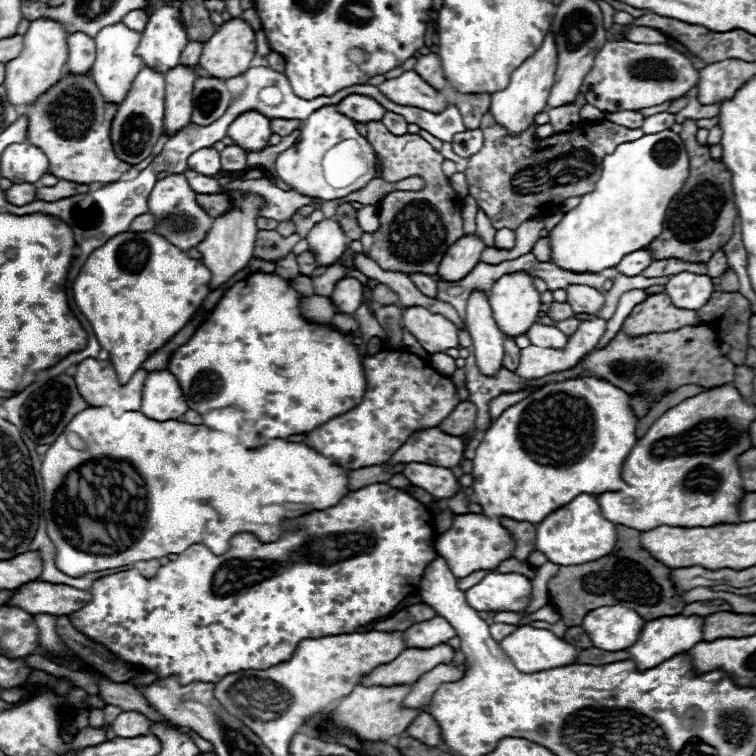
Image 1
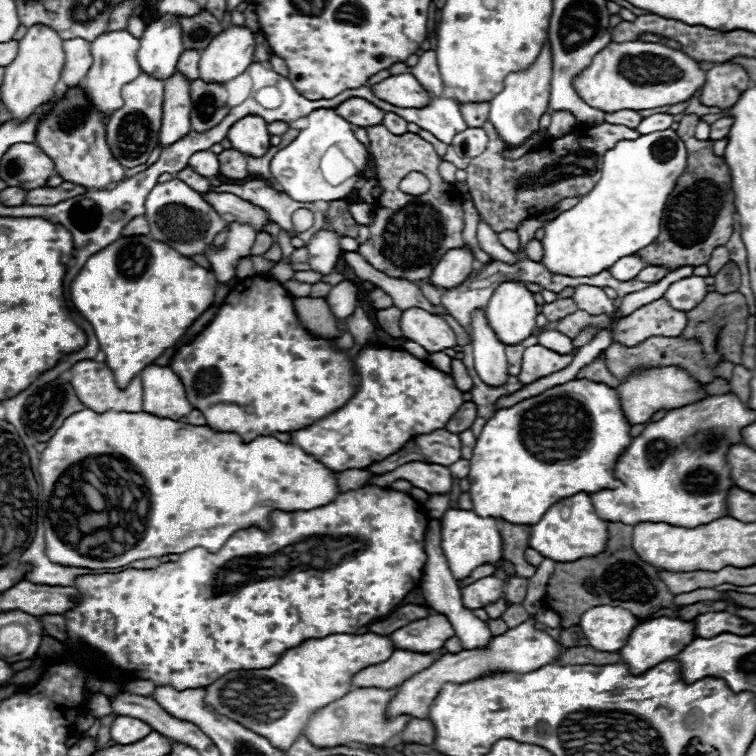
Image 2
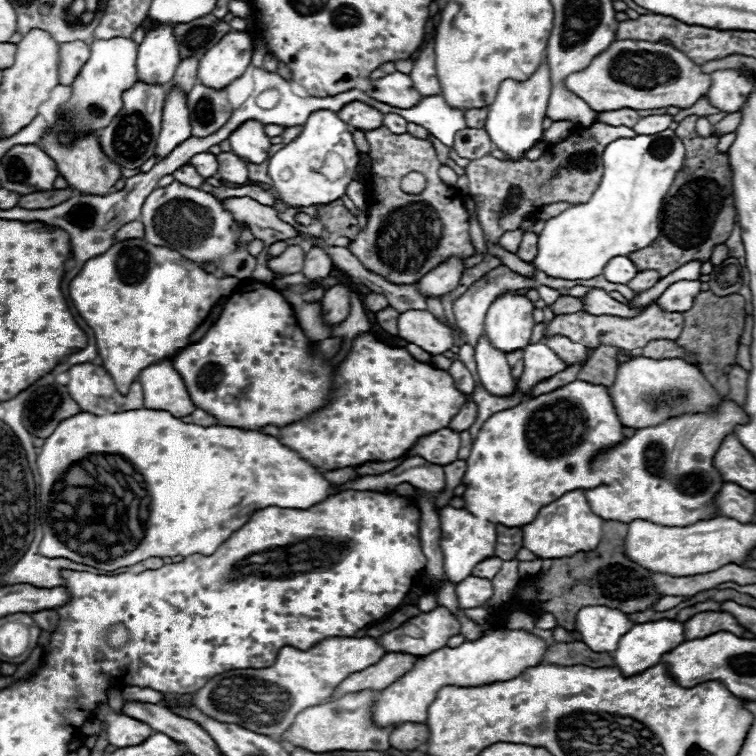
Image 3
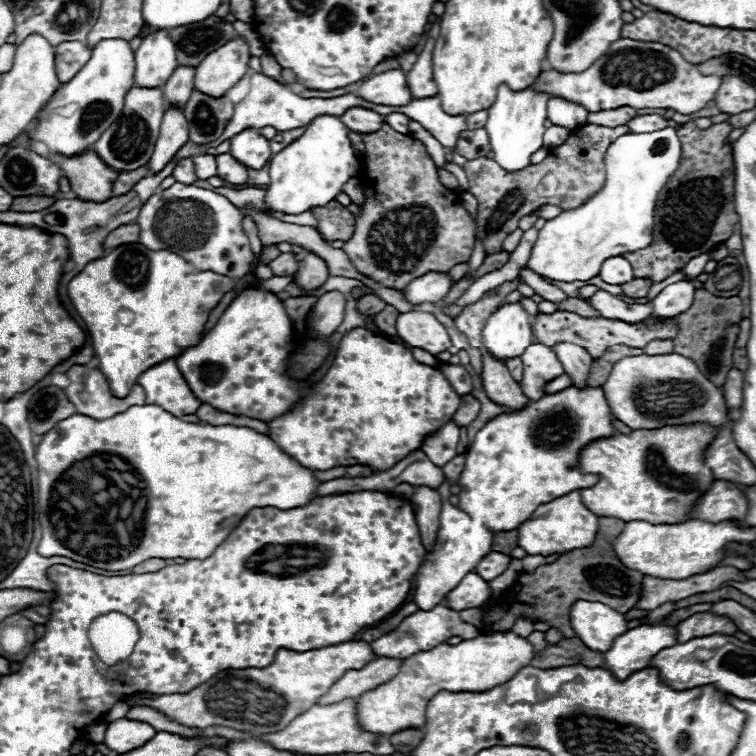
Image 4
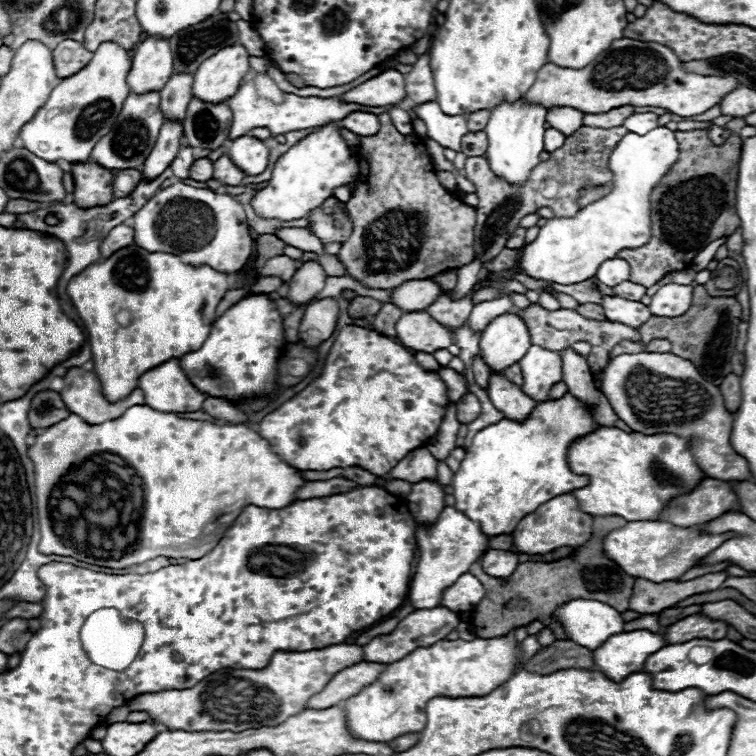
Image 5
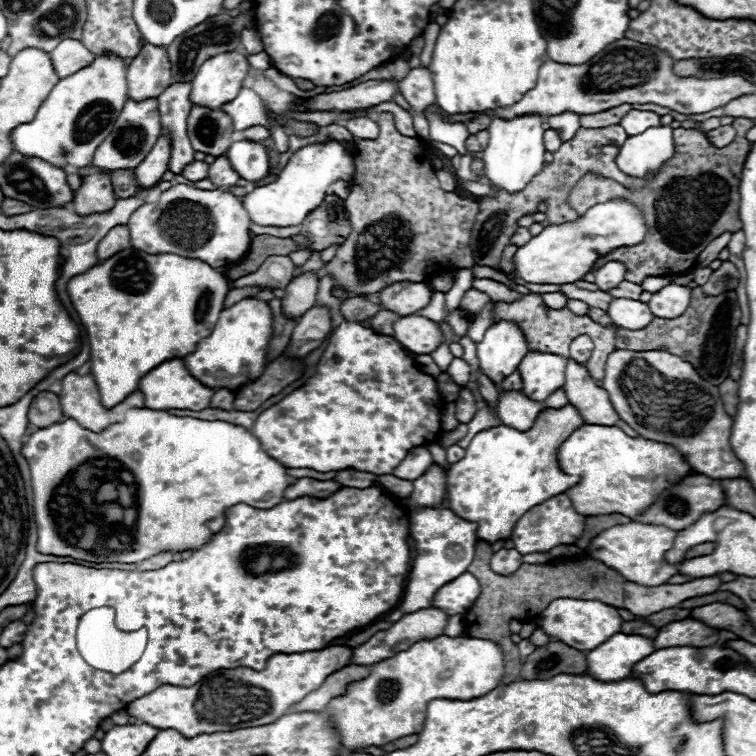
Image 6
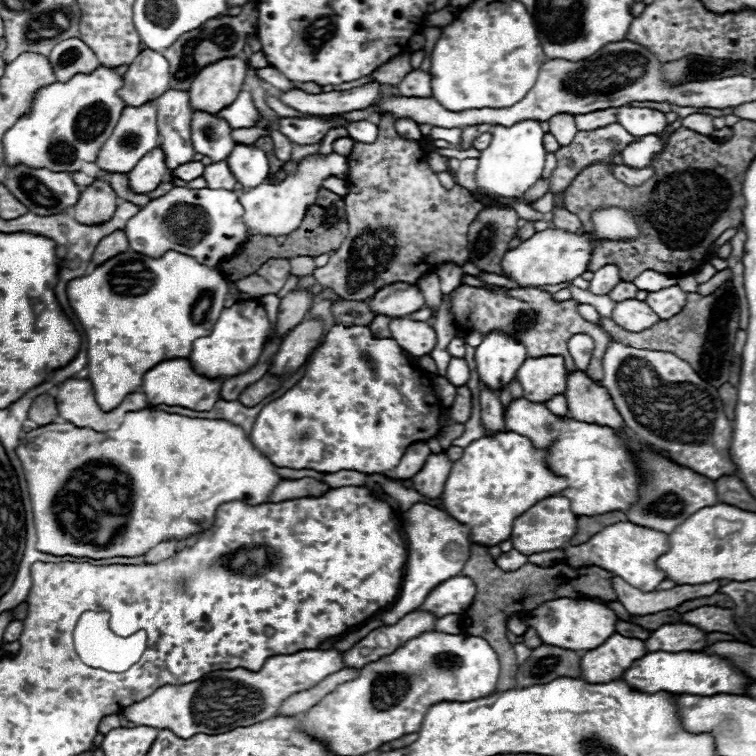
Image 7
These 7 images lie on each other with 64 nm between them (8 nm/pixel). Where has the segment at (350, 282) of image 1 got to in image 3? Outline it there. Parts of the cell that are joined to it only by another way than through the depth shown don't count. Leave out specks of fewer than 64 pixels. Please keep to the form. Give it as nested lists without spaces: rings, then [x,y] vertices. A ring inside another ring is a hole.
[[[332,286],[330,290],[326,290],[324,298],[322,298],[322,308],[324,308],[324,318],[330,324],[340,324],[342,320],[346,320],[346,316],[350,314],[350,292],[344,286]]]

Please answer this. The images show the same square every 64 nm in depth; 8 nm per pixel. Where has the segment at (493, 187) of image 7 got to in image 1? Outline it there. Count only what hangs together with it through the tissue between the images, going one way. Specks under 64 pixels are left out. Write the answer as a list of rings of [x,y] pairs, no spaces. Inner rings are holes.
[[[548,32],[544,36],[540,48],[524,64],[520,64],[520,68],[516,68],[512,72],[508,86],[504,90],[492,94],[490,112],[494,114],[496,122],[500,122],[506,130],[510,130],[514,134],[528,128],[528,124],[534,122],[534,114],[538,114],[546,108],[546,98],[548,98],[552,82],[554,82],[556,66],[558,66],[558,48],[556,48],[554,34]]]

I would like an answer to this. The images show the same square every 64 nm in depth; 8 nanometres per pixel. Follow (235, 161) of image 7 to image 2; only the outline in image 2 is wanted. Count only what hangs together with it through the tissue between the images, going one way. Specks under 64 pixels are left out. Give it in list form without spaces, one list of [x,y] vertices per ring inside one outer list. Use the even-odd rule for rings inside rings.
[[[244,116],[228,130],[228,140],[232,142],[232,148],[246,156],[264,156],[270,148],[270,134],[266,126],[266,120],[260,116]]]

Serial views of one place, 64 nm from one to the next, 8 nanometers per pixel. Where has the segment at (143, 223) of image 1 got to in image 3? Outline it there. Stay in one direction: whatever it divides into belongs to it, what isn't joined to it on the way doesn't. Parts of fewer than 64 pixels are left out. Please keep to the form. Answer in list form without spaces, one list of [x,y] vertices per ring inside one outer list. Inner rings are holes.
[[[140,220],[128,222],[124,224],[118,232],[116,232],[116,240],[130,240],[130,238],[142,238],[144,236],[144,224]]]

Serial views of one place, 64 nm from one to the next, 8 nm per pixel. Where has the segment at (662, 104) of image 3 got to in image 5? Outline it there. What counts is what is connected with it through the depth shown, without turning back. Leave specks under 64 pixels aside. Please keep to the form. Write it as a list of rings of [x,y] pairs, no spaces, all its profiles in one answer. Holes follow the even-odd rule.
[[[630,38],[614,40],[612,46],[602,52],[592,64],[582,70],[560,68],[556,64],[544,64],[540,68],[534,86],[526,92],[526,98],[550,106],[572,106],[584,114],[608,112],[618,106],[656,106],[670,110],[678,116],[702,114],[718,104],[726,92],[738,84],[728,76],[700,76],[686,72],[682,60],[668,48],[656,42],[638,42]]]

